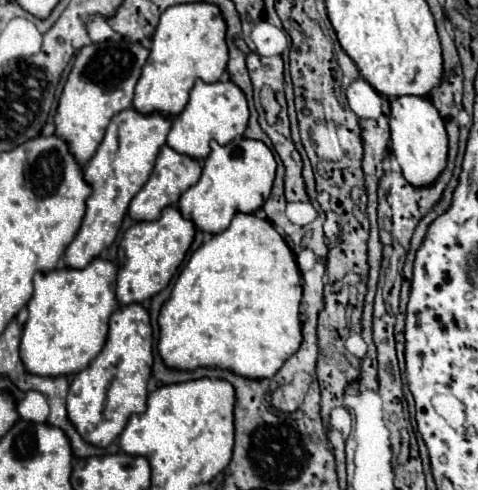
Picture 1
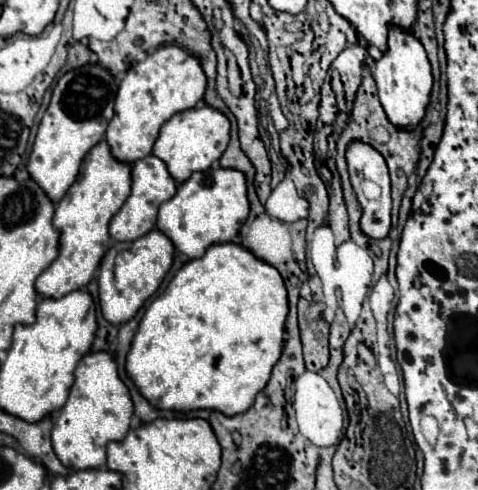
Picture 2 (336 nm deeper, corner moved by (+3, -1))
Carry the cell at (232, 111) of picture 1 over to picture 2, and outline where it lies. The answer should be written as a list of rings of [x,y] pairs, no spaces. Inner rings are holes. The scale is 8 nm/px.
[[[199,105],[197,109],[187,109],[173,115],[159,131],[159,137],[153,145],[153,155],[159,157],[175,183],[189,179],[193,171],[205,171],[217,161],[229,143],[229,121],[223,113],[209,105]]]

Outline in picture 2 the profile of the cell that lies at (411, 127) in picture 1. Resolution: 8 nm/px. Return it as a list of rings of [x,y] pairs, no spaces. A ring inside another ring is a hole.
[[[397,25],[389,27],[387,51],[383,51],[381,59],[375,61],[373,77],[377,83],[381,105],[389,121],[401,129],[415,127],[425,115],[425,107],[429,103],[431,85],[433,85],[431,65],[429,65],[429,59],[427,59],[427,53],[421,41],[407,29],[401,29]]]

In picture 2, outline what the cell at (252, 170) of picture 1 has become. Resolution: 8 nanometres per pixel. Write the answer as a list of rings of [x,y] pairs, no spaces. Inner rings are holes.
[[[213,163],[207,171],[193,173],[177,187],[177,193],[161,203],[157,215],[157,229],[165,233],[173,247],[189,259],[199,259],[209,245],[231,243],[249,215],[245,175],[235,169],[223,169]]]

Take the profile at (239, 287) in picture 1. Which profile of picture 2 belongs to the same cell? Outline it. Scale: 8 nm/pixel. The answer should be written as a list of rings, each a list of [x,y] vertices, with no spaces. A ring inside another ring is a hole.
[[[215,243],[207,249],[207,253],[199,259],[193,259],[189,263],[185,263],[177,273],[175,277],[171,279],[171,283],[167,285],[167,289],[149,305],[147,313],[143,315],[139,327],[137,327],[137,333],[131,341],[131,349],[127,353],[127,363],[125,363],[125,371],[127,371],[127,377],[137,385],[139,393],[149,401],[151,407],[155,409],[165,409],[165,411],[181,411],[181,413],[187,413],[187,411],[195,411],[195,409],[209,409],[209,411],[219,411],[227,417],[233,417],[233,415],[239,415],[239,413],[245,413],[253,401],[255,401],[255,395],[267,385],[269,377],[271,377],[271,369],[273,365],[279,361],[281,357],[281,351],[283,351],[283,333],[285,333],[285,317],[287,317],[287,289],[285,289],[285,283],[279,275],[279,271],[275,267],[271,267],[269,263],[257,259],[251,251],[247,251],[245,247],[241,245],[235,245],[235,243]]]

